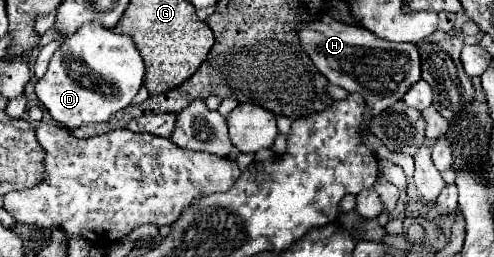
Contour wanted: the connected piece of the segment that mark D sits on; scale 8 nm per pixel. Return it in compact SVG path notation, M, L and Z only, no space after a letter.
M85 23L83 27L79 27L79 31L75 31L75 35L63 37L59 49L53 53L49 61L45 75L35 85L35 95L49 111L49 115L63 127L73 129L89 123L101 123L109 121L111 115L125 109L133 101L133 97L139 93L143 85L143 71L143 59L129 35L115 33L113 29L99 27L97 23Z

